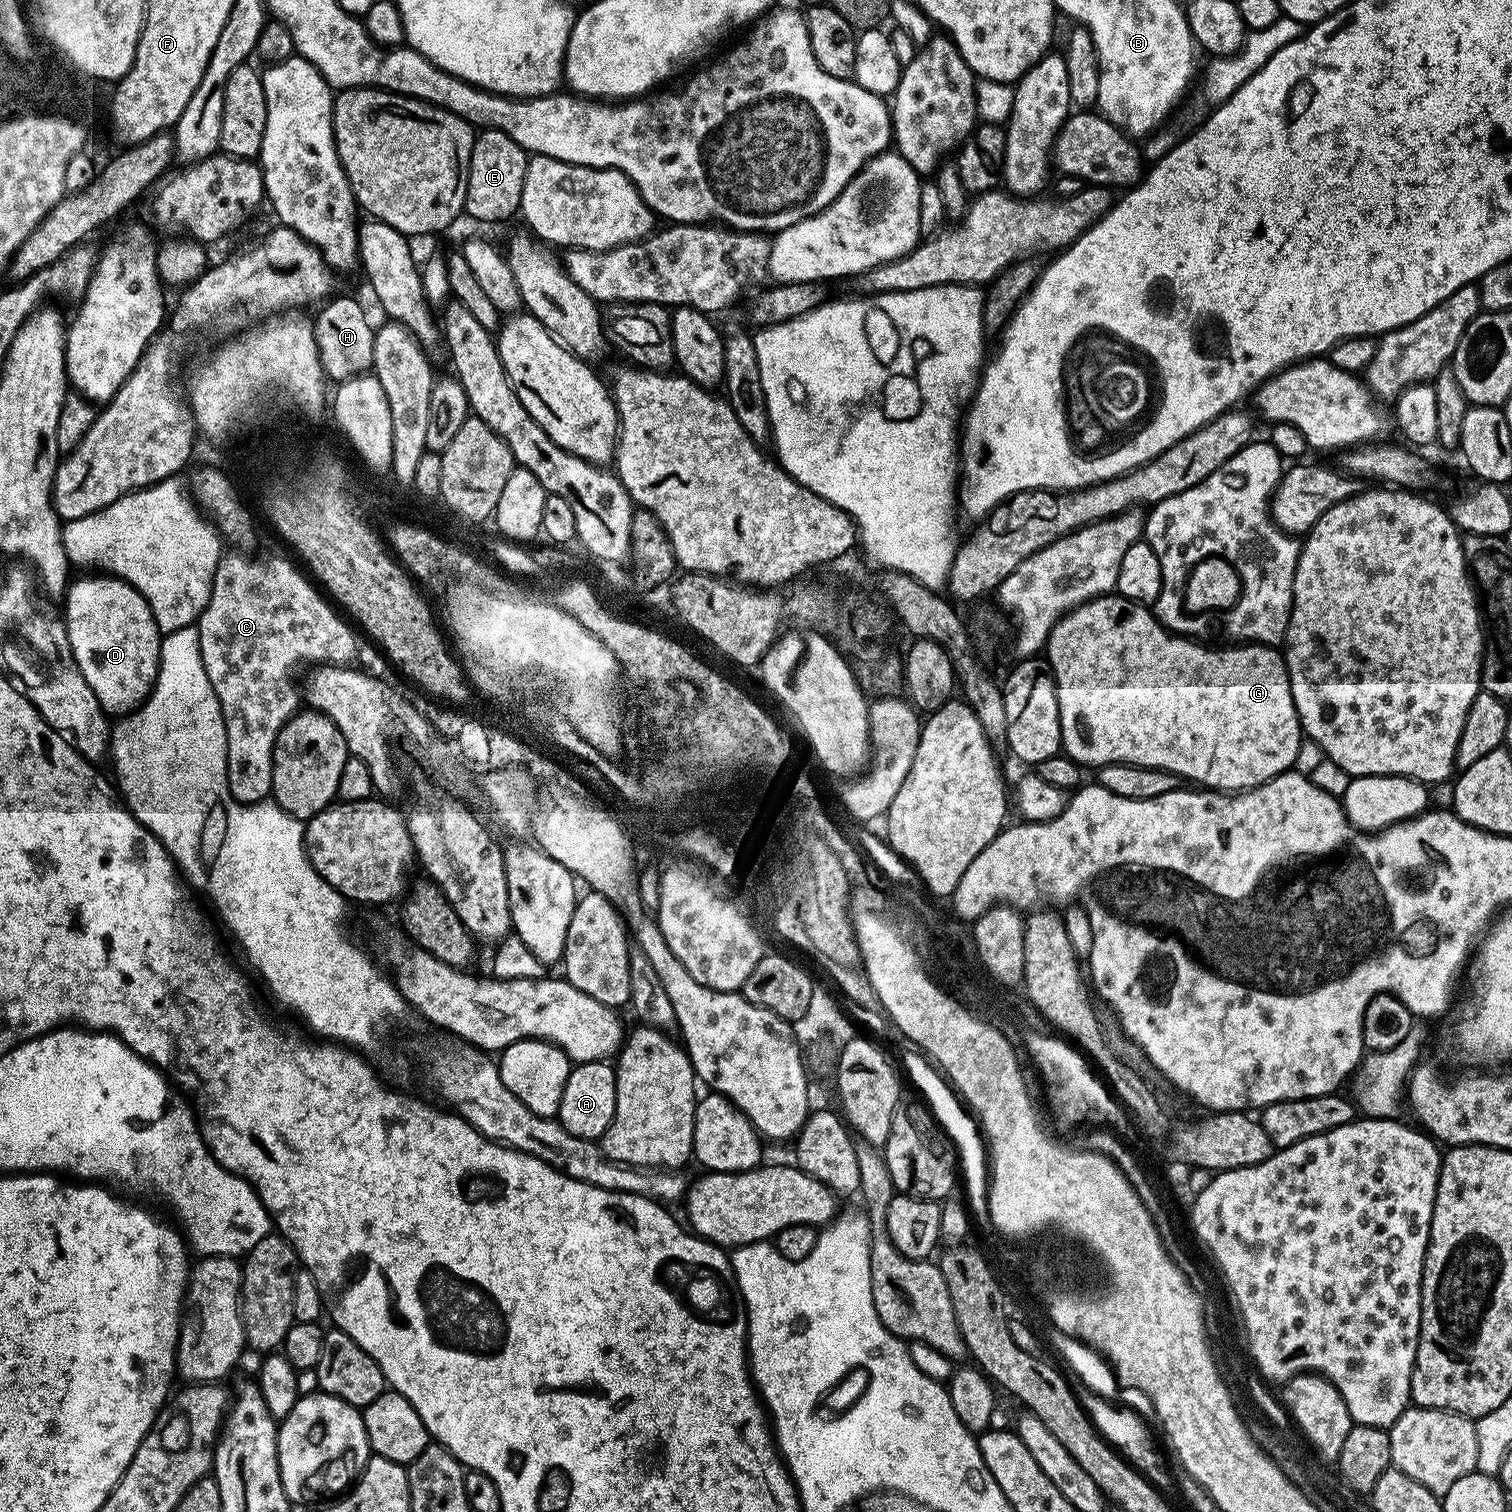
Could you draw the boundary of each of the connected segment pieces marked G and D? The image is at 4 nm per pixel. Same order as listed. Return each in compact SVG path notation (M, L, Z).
M1119 594L1096 596L1093 600L1088 600L1085 604L1078 605L1072 611L1065 612L1060 617L1059 622L1052 627L1052 631L1048 633L1048 643L1046 645L1046 659L1048 665L1052 668L1052 677L1056 680L1058 718L1060 719L1060 747L1063 755L1068 756L1075 764L1081 766L1087 766L1087 764L1092 764L1091 766L1099 766L1101 764L1133 764L1134 766L1146 766L1147 768L1161 768L1167 772L1173 772L1176 776L1180 777L1181 781L1188 782L1188 780L1193 780L1196 783L1193 785L1199 786L1201 789L1213 792L1227 792L1229 794L1247 792L1249 788L1256 788L1260 784L1270 782L1278 774L1289 771L1295 765L1298 758L1298 746L1302 739L1302 729L1300 727L1300 719L1296 713L1296 707L1294 706L1294 698L1290 694L1288 667L1284 664L1283 655L1275 647L1255 642L1244 642L1239 646L1232 646L1236 648L1207 648L1206 645L1200 643L1204 642L1197 642L1195 639L1168 631L1145 605L1135 604L1132 600L1126 600Z
M96 574L93 580L73 579L62 597L64 629L94 698L109 717L119 718L135 712L152 692L160 669L162 633L155 624L147 599L122 579Z

